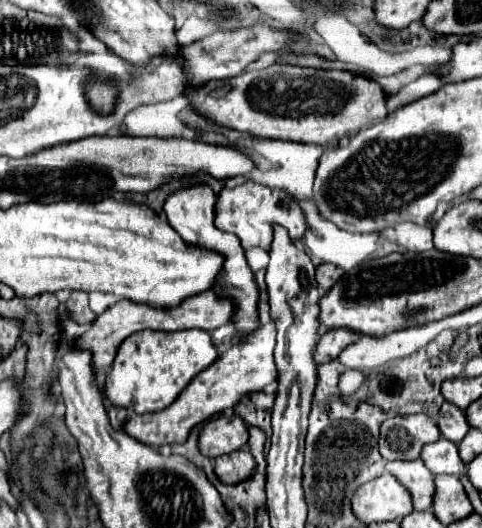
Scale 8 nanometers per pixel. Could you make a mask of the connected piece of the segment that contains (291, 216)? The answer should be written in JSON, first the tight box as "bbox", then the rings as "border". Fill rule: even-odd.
{"bbox":[215,181,309,249],"border":[[[245,181],[233,189],[223,189],[215,203],[215,225],[221,231],[235,233],[243,245],[243,249],[249,247],[263,247],[269,249],[273,243],[273,225],[281,225],[289,231],[291,241],[299,241],[305,235],[305,229],[309,229],[305,211],[301,209],[299,201],[283,191],[283,189],[269,189],[267,185],[259,185],[255,181]]]}

